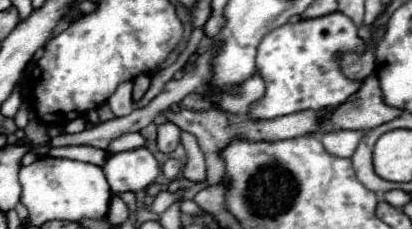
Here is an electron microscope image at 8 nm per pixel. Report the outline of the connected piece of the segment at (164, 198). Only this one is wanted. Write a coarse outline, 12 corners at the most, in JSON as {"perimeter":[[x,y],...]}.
{"perimeter":[[161,191],[153,205],[155,213],[163,213],[173,201],[179,199],[181,191]]}

